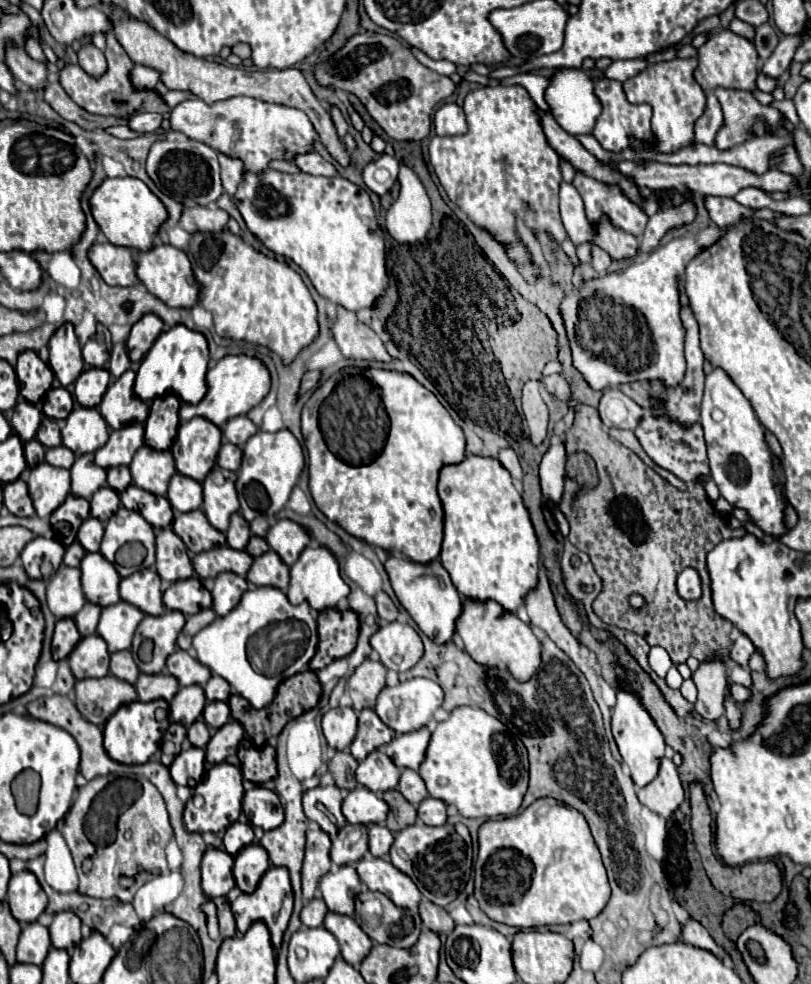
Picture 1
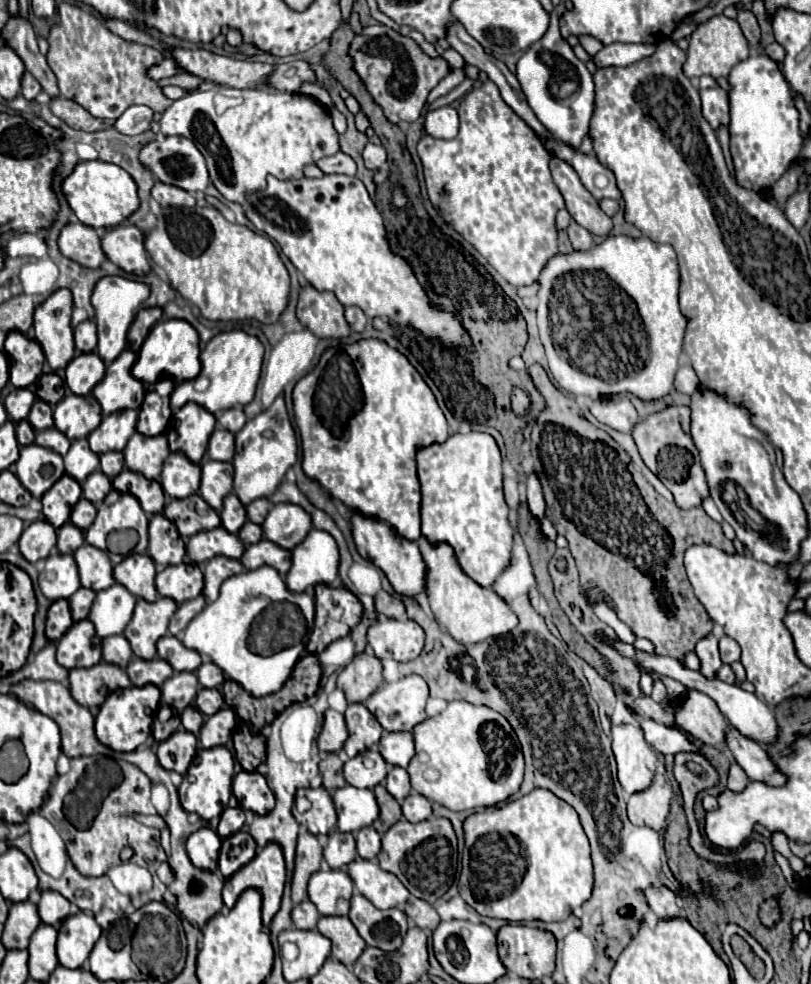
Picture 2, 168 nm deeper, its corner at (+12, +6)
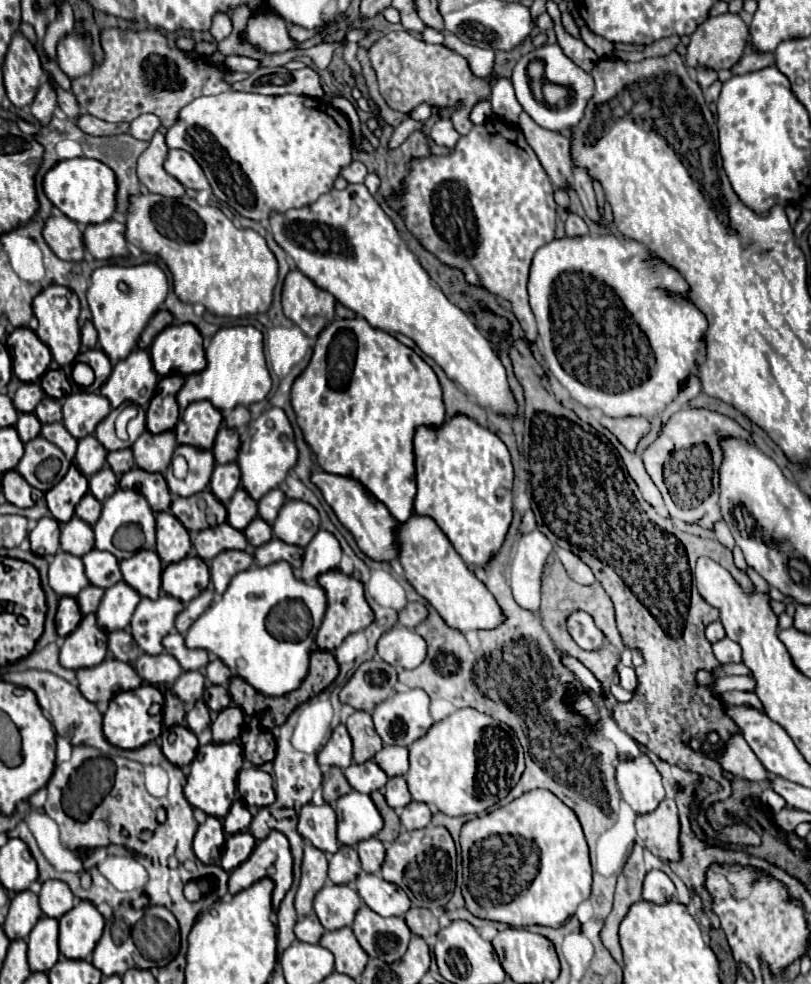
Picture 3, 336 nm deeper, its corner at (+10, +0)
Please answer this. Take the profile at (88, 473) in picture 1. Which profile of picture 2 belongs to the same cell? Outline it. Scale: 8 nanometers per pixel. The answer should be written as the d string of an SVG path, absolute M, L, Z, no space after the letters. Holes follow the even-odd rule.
M85 438L73 442L63 460L65 460L65 474L75 478L79 484L99 468L99 456L89 450Z

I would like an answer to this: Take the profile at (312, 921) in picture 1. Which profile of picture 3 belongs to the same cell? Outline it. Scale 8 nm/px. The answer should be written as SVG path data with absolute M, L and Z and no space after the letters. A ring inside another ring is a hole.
M311 912L309 916L303 916L297 920L295 924L295 936L301 942L309 942L309 944L319 944L319 938L323 936L325 928L321 926L319 918L315 916L315 912Z

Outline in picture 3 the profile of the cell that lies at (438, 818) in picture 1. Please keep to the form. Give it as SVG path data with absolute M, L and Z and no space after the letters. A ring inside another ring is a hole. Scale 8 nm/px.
M409 802L401 812L401 824L407 830L419 830L431 824L431 812L423 802Z

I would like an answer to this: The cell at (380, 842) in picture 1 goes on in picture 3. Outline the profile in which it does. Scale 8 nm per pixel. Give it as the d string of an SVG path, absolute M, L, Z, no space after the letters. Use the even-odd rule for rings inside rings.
M369 838L357 844L357 852L363 864L363 870L369 874L377 874L385 860L385 848L377 838Z

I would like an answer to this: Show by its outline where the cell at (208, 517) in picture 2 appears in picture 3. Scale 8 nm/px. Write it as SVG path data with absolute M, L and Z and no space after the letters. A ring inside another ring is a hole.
M207 488L189 498L177 496L171 504L171 512L181 520L189 532L199 532L205 528L219 526L227 520L225 504Z

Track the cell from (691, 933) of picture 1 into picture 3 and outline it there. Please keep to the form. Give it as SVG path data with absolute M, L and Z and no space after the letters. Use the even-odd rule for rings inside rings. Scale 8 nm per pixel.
M649 870L643 882L643 898L663 904L675 898L675 886L663 870Z

